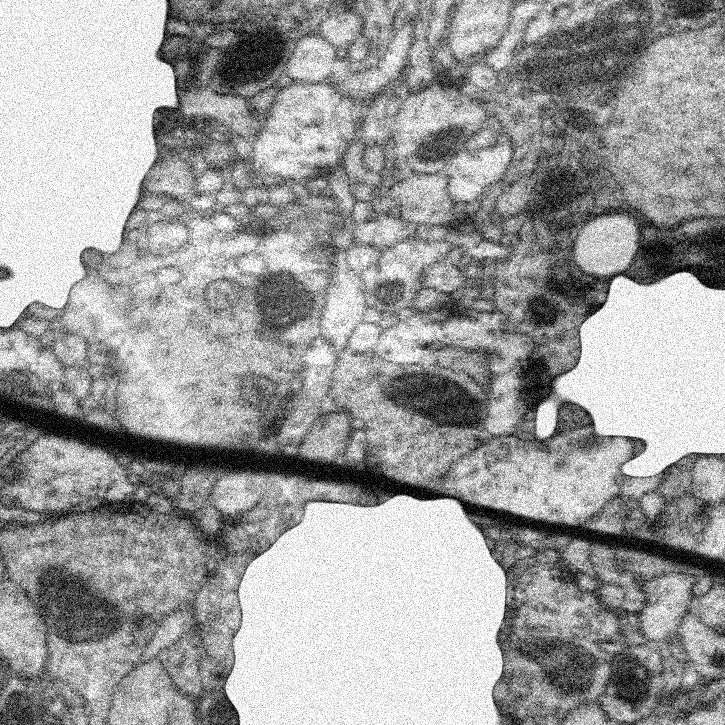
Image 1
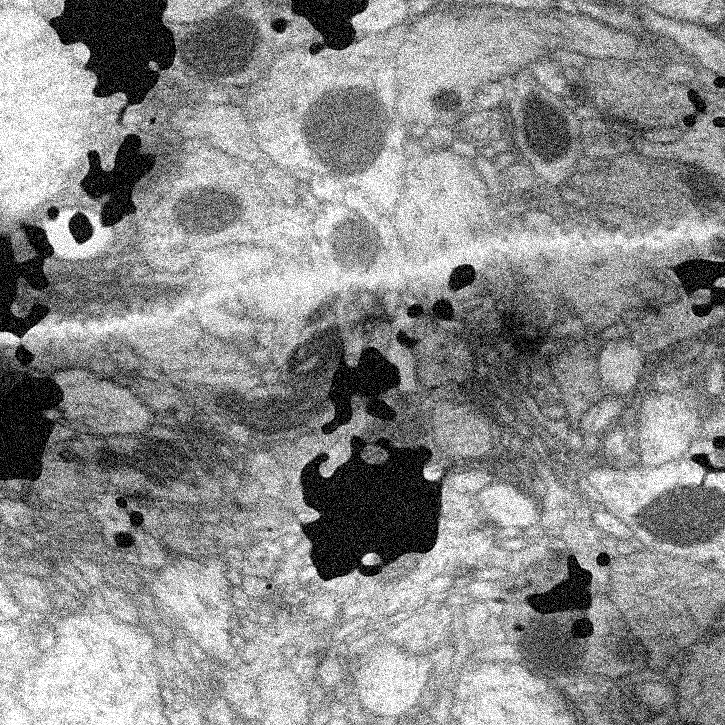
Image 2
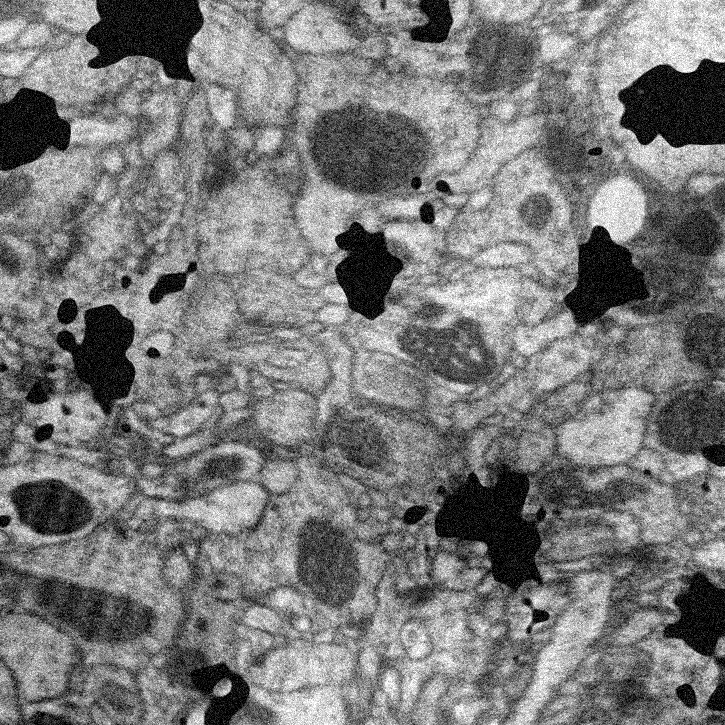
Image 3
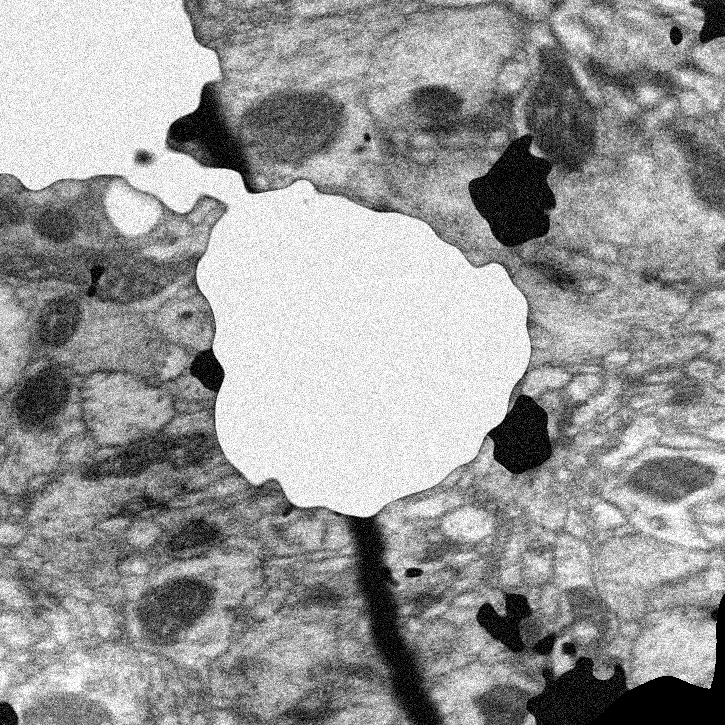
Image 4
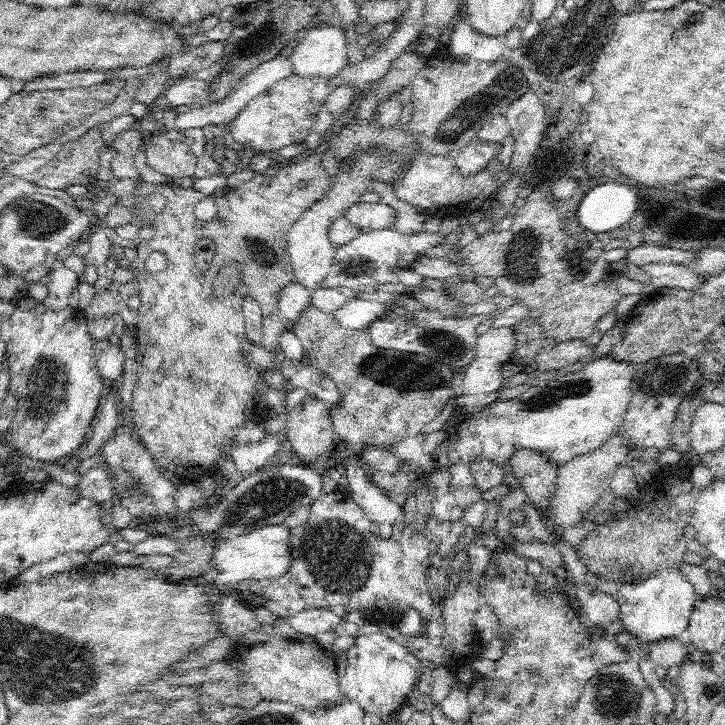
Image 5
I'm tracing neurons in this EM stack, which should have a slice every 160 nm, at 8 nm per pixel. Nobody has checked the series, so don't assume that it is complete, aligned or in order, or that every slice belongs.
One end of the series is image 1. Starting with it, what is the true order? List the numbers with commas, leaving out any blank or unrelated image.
1, 5, 3, 2, 4

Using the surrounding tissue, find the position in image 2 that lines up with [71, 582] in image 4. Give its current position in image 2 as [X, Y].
[73, 549]

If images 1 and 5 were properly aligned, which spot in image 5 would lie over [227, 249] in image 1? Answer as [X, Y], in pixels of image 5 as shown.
[211, 213]

